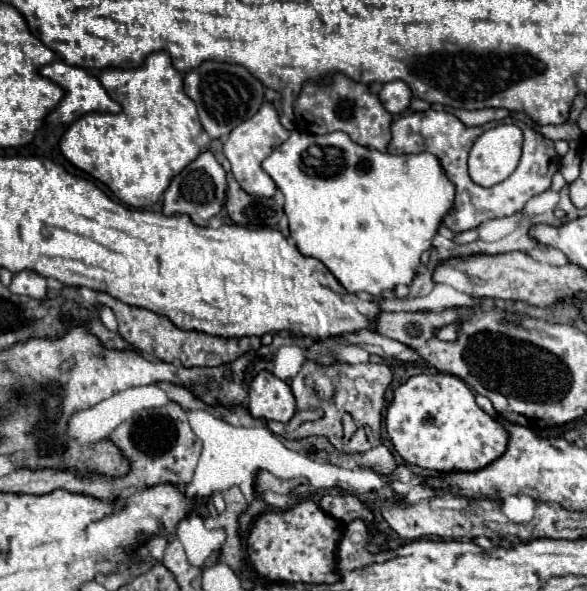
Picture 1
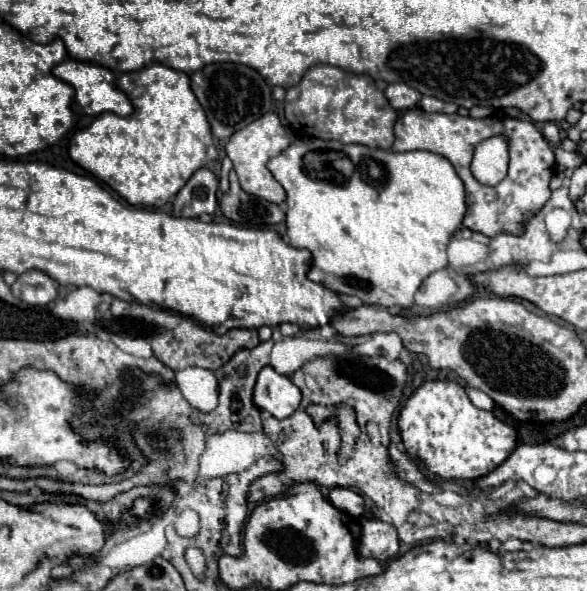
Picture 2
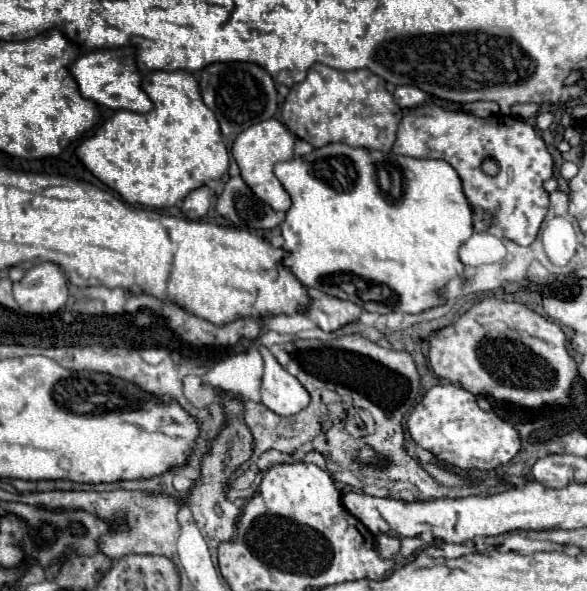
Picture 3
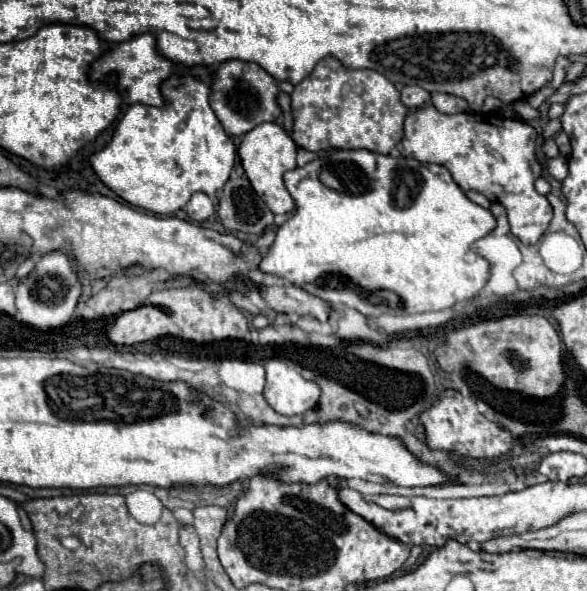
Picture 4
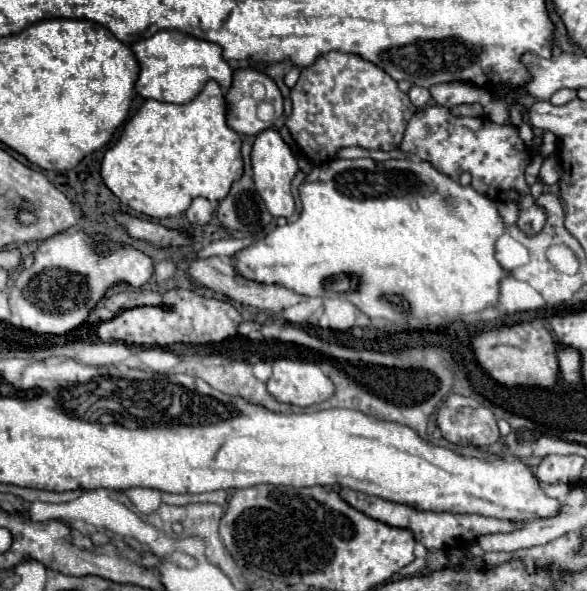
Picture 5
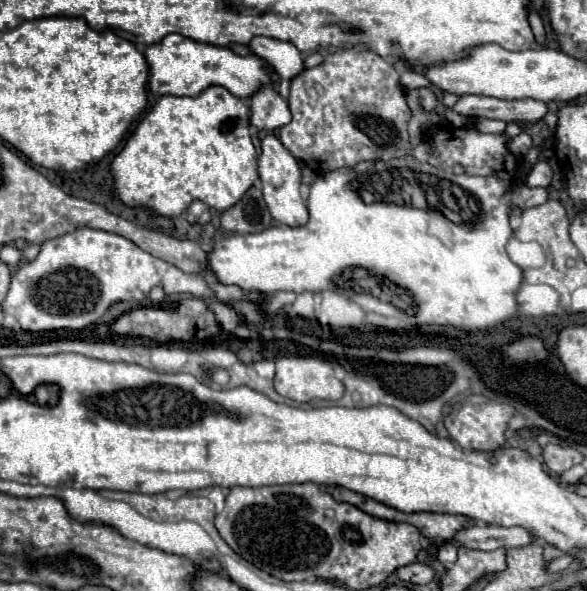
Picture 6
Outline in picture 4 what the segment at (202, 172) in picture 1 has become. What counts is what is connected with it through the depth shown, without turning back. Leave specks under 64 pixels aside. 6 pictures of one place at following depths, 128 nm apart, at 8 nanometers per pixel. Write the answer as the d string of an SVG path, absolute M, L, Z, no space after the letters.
M196 192L196 194L192 194L192 198L190 198L190 202L186 204L184 210L186 210L190 220L202 222L202 220L206 220L206 218L210 218L214 214L214 204L206 194Z

